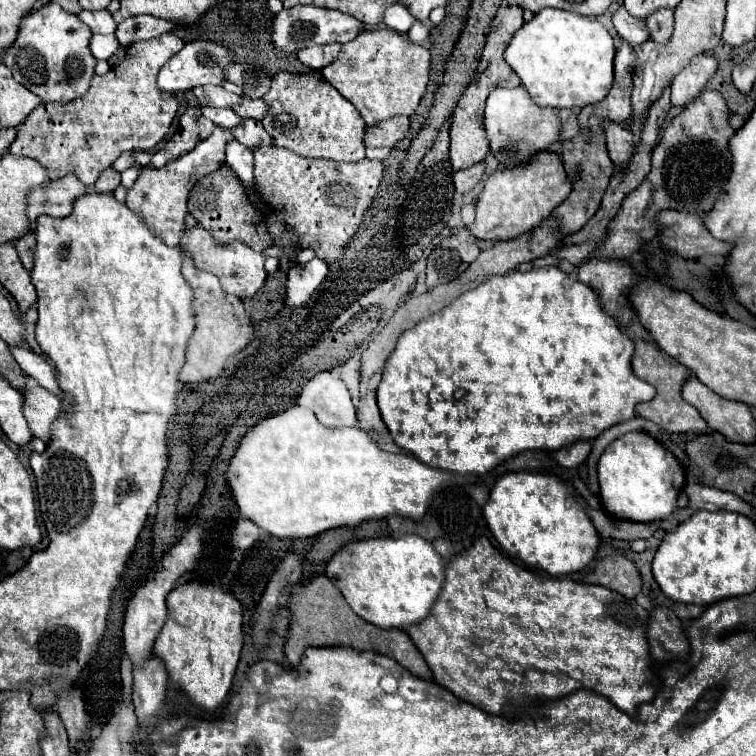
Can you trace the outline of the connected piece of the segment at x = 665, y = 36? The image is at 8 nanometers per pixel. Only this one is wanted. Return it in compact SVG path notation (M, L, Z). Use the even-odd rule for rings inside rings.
M661 9L649 15L647 27L649 27L649 39L657 43L667 43L673 35L673 11L671 9Z

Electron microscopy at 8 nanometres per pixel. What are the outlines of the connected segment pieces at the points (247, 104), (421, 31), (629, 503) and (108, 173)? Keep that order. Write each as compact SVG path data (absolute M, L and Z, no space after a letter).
M243 97L243 101L241 101L237 107L233 107L233 111L235 111L237 115L241 115L243 119L245 119L245 117L263 119L265 113L267 113L267 105L265 105L263 101L255 101L255 99Z
M415 21L407 35L409 35L409 39L411 39L413 43L419 43L419 45L421 45L421 43L427 41L427 37L429 37L429 29L427 29L421 21Z
M625 433L605 447L597 461L603 507L613 519L651 523L677 509L677 495L685 485L685 471L677 457L649 433Z
M109 167L99 175L97 183L93 185L93 191L97 191L97 193L113 193L119 183L121 183L121 173L115 171L113 167Z

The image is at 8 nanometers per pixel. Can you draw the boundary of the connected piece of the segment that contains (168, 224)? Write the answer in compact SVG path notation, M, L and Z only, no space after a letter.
M217 127L207 139L203 139L193 151L185 153L179 159L169 161L165 167L155 169L155 167L141 167L141 173L137 181L131 185L127 193L127 207L147 219L149 227L159 235L167 245L179 247L181 235L185 233L185 215L187 215L187 197L189 191L195 187L195 183L217 171L225 163L225 145L233 141L233 135L229 129Z

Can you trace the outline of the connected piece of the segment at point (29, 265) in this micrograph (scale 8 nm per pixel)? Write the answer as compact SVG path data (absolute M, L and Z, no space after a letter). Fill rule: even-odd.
M29 231L29 233L23 235L23 239L15 241L13 245L15 245L15 249L17 249L17 253L19 253L21 263L25 265L25 269L31 271L33 269L33 253L35 253L35 235Z

